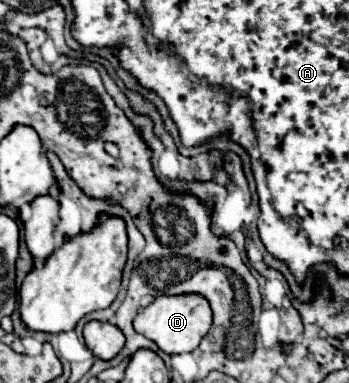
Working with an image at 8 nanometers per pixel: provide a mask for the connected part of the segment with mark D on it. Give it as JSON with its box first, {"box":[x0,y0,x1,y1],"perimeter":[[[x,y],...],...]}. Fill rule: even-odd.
{"box":[133,294,213,354],"perimeter":[[[177,294],[177,296],[157,296],[147,308],[143,308],[133,326],[139,334],[153,340],[167,354],[183,354],[191,352],[199,346],[199,342],[207,336],[213,326],[213,312],[205,296],[201,294]]]}

